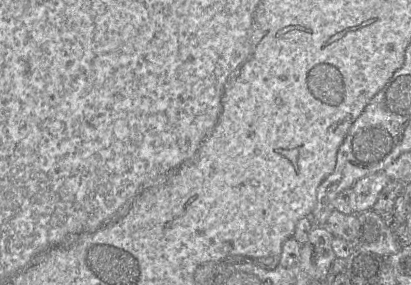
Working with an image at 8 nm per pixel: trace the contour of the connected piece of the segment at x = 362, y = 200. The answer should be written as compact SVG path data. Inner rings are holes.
M384 170L378 171L359 179L350 188L352 211L350 214L359 214L372 209L383 188L391 181Z

